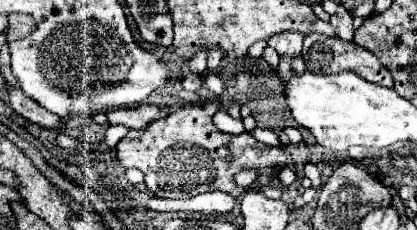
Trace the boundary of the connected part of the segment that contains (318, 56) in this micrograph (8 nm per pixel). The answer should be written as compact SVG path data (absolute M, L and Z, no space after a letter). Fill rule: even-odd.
M311 34L311 36L305 36L301 58L305 60L305 68L309 72L351 70L357 76L361 76L363 80L369 80L369 82L385 86L385 88L393 88L393 78L391 78L389 70L383 64L379 64L377 56L373 56L365 48L359 48L355 42L345 42L345 40L339 40L339 38L325 38L323 34Z

